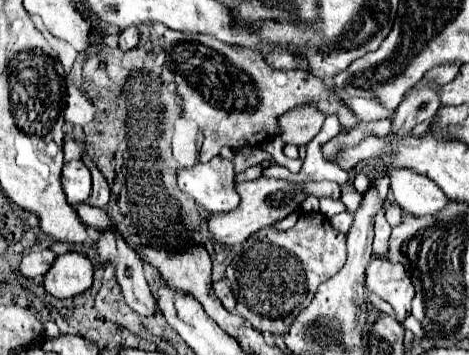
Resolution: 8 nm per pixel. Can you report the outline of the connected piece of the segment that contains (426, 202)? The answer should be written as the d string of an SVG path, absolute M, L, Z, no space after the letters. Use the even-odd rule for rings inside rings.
M389 169L389 175L395 201L413 217L437 215L437 211L449 203L445 193L441 193L441 189L421 173L411 169Z

